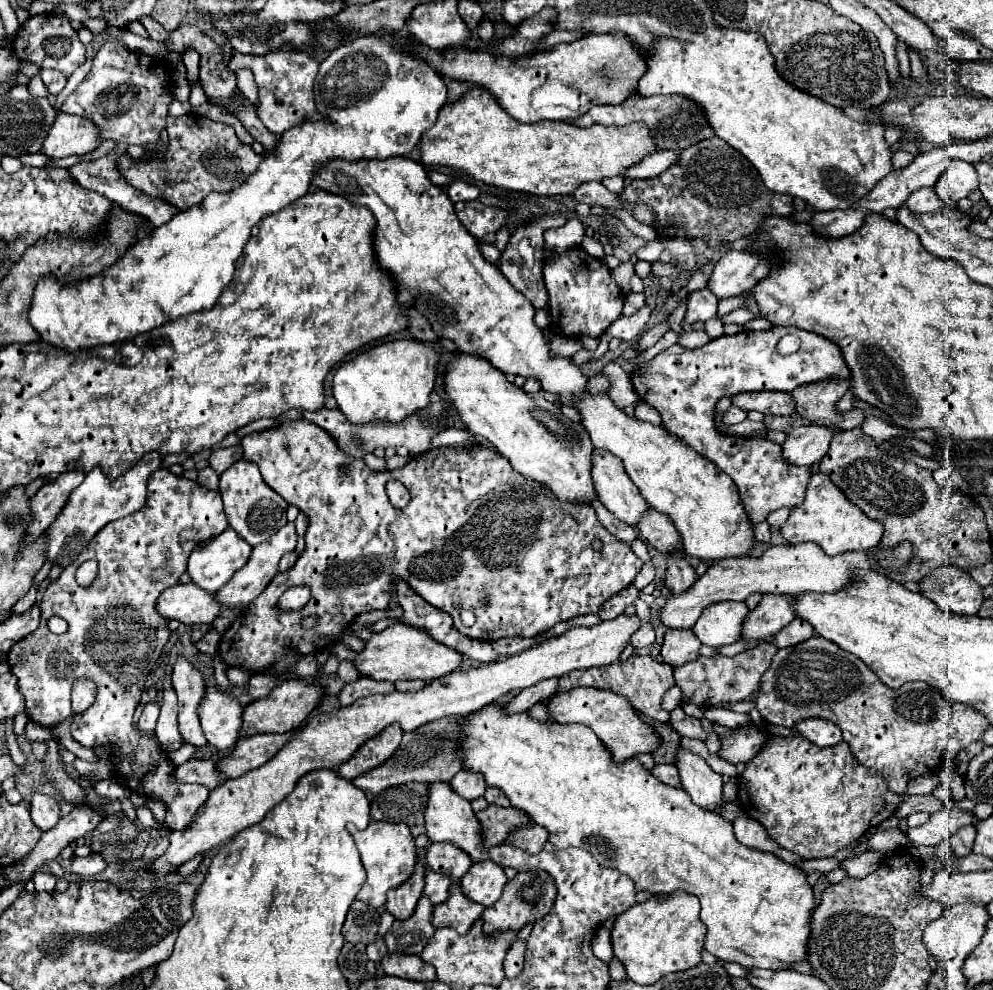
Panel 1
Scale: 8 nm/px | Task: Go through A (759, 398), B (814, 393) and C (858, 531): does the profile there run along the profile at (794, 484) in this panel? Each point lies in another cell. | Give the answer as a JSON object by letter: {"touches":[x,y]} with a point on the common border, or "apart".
{"A":{"touches":[762,391]},"B":{"touches":[820,381]},"C":{"touches":[804,494]}}

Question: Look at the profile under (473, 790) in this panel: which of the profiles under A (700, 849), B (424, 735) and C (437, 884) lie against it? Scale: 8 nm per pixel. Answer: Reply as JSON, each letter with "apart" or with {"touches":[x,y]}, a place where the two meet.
{"A":{"touches":[476,773]},"B":{"touches":[454,775]},"C":"apart"}

